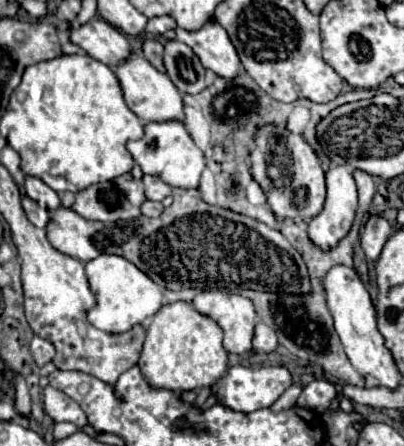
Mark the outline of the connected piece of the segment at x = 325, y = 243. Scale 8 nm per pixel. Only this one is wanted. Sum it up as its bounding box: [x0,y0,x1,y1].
[308,166,358,250]

